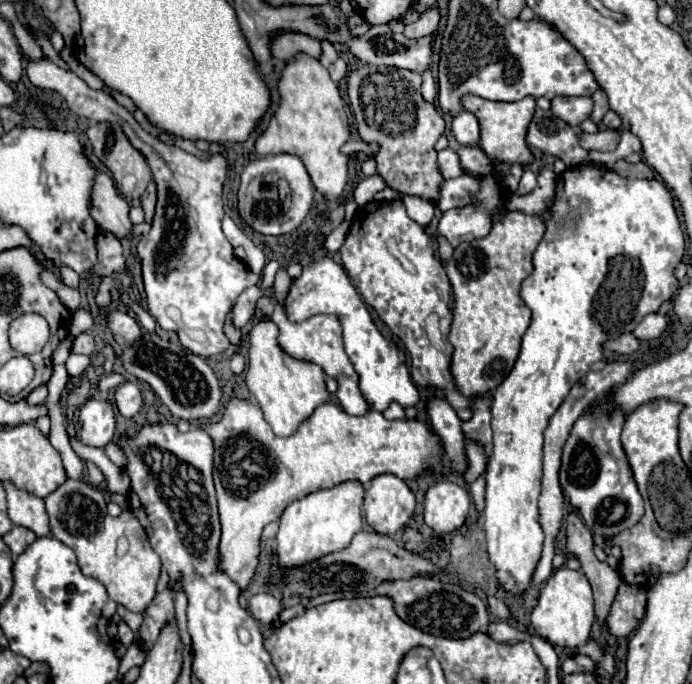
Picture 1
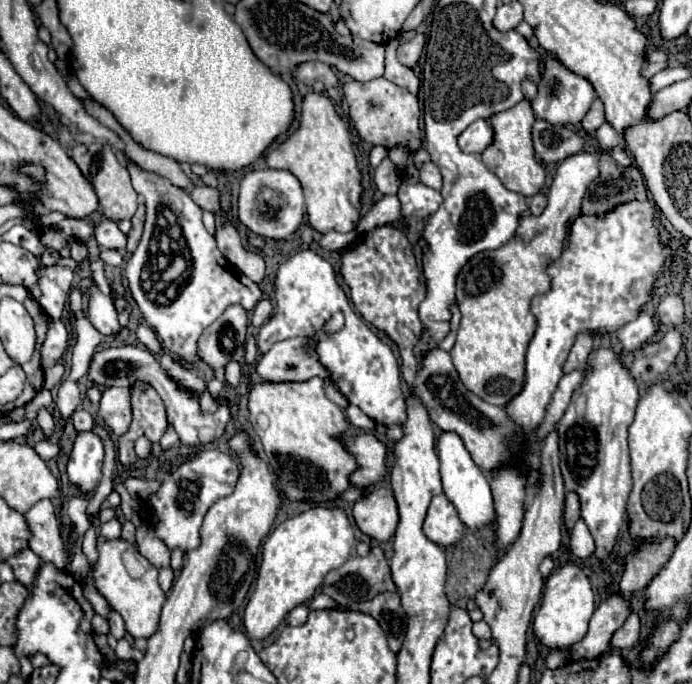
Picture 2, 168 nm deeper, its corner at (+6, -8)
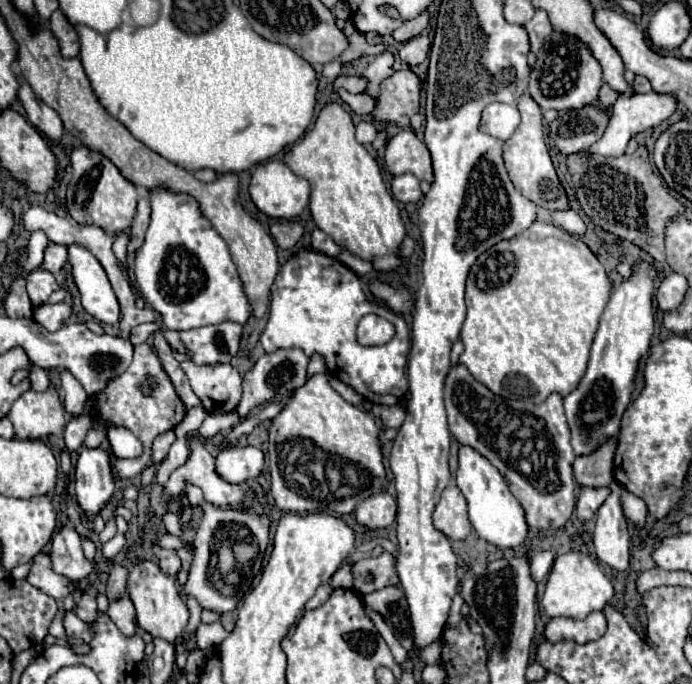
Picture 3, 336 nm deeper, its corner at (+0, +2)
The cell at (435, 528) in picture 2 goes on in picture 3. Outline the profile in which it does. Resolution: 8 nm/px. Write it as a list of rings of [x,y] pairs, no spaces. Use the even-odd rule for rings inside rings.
[[[449,484],[433,512],[433,524],[451,540],[463,540],[471,532],[467,518],[467,502],[455,484]]]

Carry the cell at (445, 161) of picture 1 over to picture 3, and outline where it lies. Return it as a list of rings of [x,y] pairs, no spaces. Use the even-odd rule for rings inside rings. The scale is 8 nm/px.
[[[409,128],[389,138],[389,144],[385,146],[385,166],[393,176],[413,172],[419,180],[433,182],[431,154]]]

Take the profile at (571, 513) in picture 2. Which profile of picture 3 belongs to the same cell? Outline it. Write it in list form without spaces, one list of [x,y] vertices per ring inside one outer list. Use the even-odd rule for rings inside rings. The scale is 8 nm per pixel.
[[[609,440],[591,456],[575,458],[573,472],[579,488],[599,488],[607,486],[613,480],[613,454],[615,440]]]

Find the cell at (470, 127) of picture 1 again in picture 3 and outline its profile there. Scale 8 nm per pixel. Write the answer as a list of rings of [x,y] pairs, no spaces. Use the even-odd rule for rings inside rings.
[[[501,102],[487,106],[479,122],[479,128],[485,134],[499,140],[507,140],[515,132],[517,126],[519,126],[519,112],[515,104],[501,104]]]

